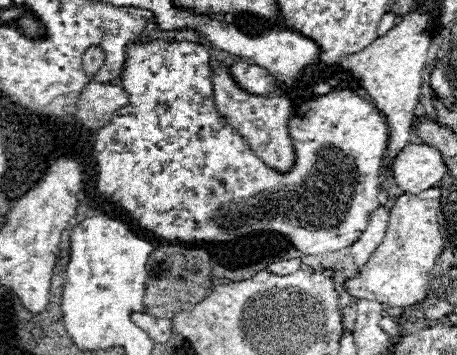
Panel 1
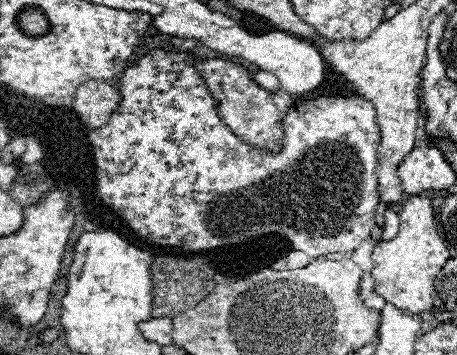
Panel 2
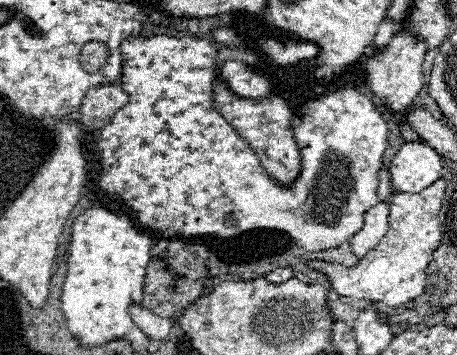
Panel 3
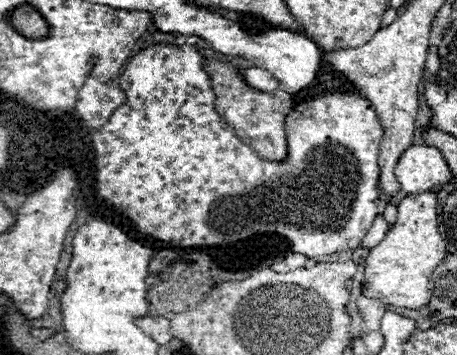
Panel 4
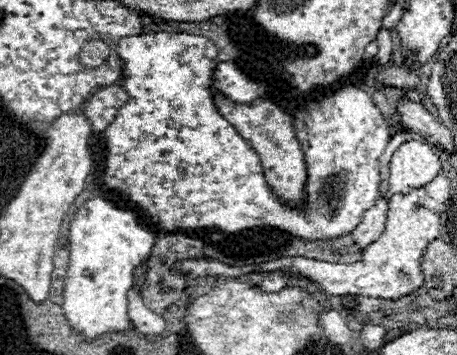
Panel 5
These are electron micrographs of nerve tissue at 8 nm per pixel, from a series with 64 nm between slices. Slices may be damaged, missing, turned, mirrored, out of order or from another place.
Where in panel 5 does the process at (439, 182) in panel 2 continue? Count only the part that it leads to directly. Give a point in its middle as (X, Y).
(415, 164)

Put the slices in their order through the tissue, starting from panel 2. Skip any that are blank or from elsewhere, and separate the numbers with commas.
2, 4, 1, 3, 5

